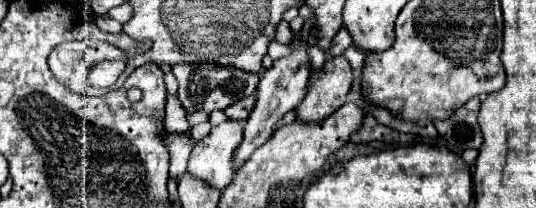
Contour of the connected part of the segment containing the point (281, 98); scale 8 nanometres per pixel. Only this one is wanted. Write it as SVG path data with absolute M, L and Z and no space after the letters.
M292 33L292 39L290 39L290 55L288 57L282 57L282 59L276 59L272 63L270 69L266 69L266 73L260 75L260 83L258 83L258 89L256 89L256 105L252 109L252 113L248 115L246 119L246 125L244 125L244 139L240 143L240 147L234 151L234 169L240 169L244 165L244 161L260 147L264 145L278 121L292 109L296 109L300 103L302 103L302 97L306 97L306 91L308 91L308 79L312 75L312 69L310 69L310 57L306 53L306 41L304 41L304 35L302 33Z

